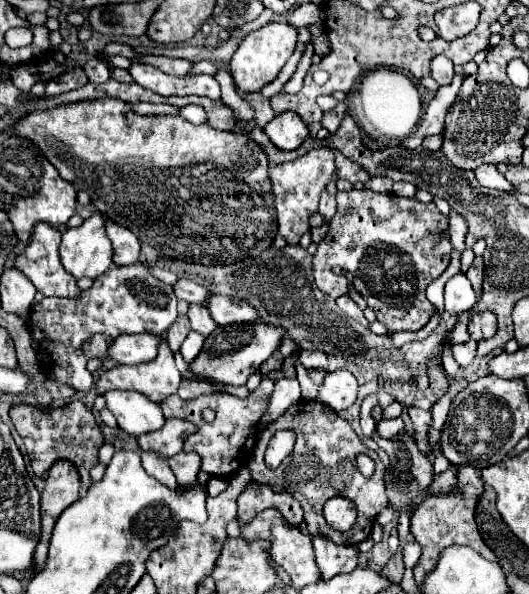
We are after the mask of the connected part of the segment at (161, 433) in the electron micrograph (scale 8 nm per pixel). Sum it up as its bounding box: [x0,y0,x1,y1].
[139,420,197,458]

